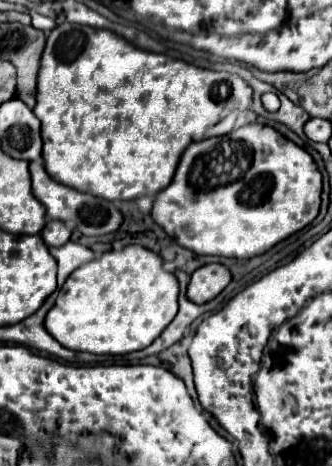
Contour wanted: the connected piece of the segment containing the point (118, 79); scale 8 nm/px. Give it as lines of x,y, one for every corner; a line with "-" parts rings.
61,24
49,34
43,56
41,56
41,68
39,68
39,80
37,80
37,104
33,108
33,114
41,122
41,140
43,140
41,156
45,162
45,172
59,184
65,184
79,192
99,196
99,198
105,198
111,202
113,200
135,200
139,196
153,196
157,192
161,192
163,188
167,188
167,184
173,178
173,172
177,168
179,156
191,142
211,138
211,136
223,136
233,130
233,124
235,124
239,112
245,112
249,108
251,94
253,94
251,88
237,74
205,70
205,68
197,68
193,64
175,60
165,54
153,54
153,52
139,50
131,42
113,34
111,30
99,30
99,28
91,28
91,26
81,26
81,24

